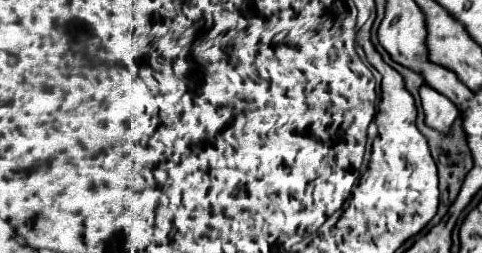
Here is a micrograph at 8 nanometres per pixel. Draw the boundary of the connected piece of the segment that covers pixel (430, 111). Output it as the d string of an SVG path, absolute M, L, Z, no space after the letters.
M429 85L421 87L421 103L425 111L425 125L443 135L449 135L455 119L459 117L457 107L445 95L433 91Z

